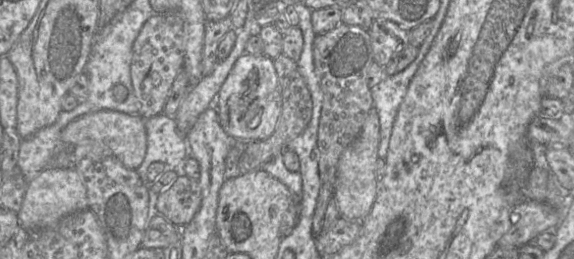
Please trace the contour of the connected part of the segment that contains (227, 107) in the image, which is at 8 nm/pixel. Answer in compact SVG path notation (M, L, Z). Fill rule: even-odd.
M242 54L230 70L212 106L216 107L220 125L229 136L239 141L269 138L275 131L282 109L274 59L264 54Z

